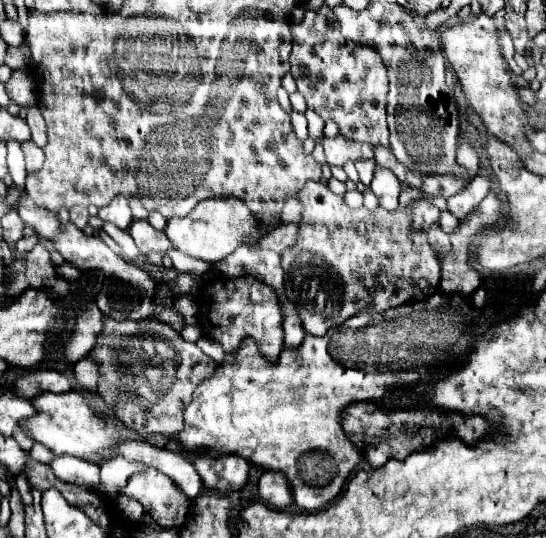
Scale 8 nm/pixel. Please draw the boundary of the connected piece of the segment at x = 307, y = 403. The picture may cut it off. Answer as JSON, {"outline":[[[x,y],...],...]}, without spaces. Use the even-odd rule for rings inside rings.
{"outline":[[[306,334],[304,342],[296,350],[282,350],[278,364],[272,364],[260,354],[256,342],[246,338],[240,348],[226,354],[214,376],[196,386],[192,402],[184,408],[186,426],[174,440],[190,452],[204,448],[212,456],[238,454],[262,470],[282,472],[290,478],[294,502],[308,512],[320,510],[340,492],[346,476],[364,458],[364,448],[352,444],[342,430],[342,410],[354,402],[378,402],[394,394],[392,386],[376,386],[376,376],[362,376],[362,372],[336,362],[328,350],[324,352],[326,344],[328,336],[318,338]],[[304,488],[312,494],[304,494]]]}

